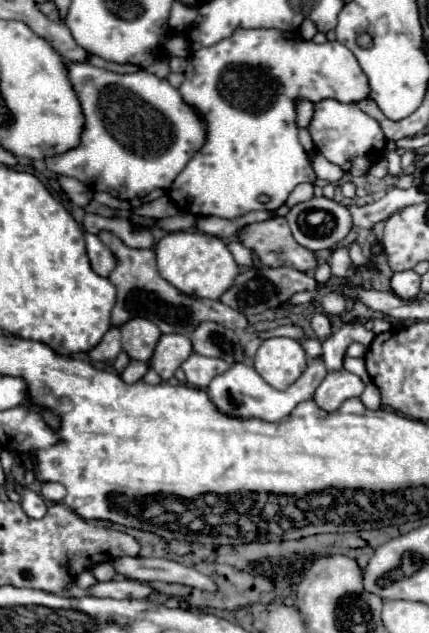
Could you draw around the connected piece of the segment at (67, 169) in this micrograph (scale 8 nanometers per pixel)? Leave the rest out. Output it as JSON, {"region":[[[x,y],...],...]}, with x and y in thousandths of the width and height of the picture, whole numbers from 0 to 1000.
{"region":[[[172,98],[159,101],[159,114],[172,142],[191,161],[200,199],[182,234],[159,237],[140,246],[107,250],[112,269],[140,278],[168,278],[214,294],[219,303],[252,303],[275,316],[336,313],[340,306],[350,306],[350,300],[396,297],[415,272],[424,272],[443,246],[452,246],[452,240],[471,234],[471,221],[480,221],[480,196],[471,196],[471,186],[438,164],[424,164],[424,152],[415,152],[415,142],[401,139],[392,126],[359,120],[345,111],[322,111],[312,117],[270,117],[219,107],[205,98]]]}

